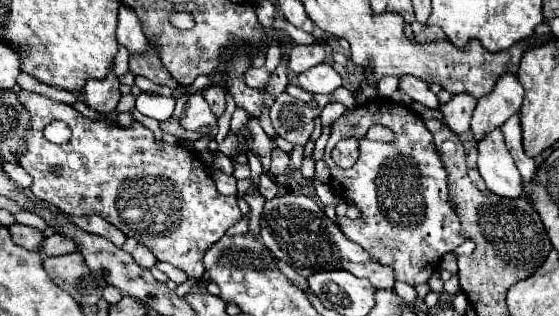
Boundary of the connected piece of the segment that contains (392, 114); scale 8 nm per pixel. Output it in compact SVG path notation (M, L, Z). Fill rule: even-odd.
M378 98L342 114L332 124L324 162L330 164L330 186L334 192L364 212L364 220L338 218L336 224L342 234L360 244L382 264L392 266L398 282L412 286L426 282L438 268L440 258L464 242L464 236L460 236L460 220L448 204L448 178L442 158L434 146L432 132L408 106ZM378 122L394 130L396 142L384 144L366 140L368 128ZM350 124L354 124L354 130L348 128ZM342 138L356 138L360 150L356 164L348 170L336 166L330 156L332 148Z

